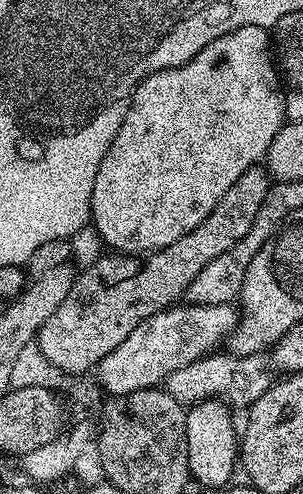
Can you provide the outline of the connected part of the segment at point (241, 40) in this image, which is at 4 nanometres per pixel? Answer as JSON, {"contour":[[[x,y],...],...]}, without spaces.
{"contour":[[[242,25],[218,37],[218,41],[210,41],[210,45],[206,45],[206,49],[202,49],[202,53],[198,53],[190,61],[177,67],[156,71],[143,79],[134,89],[126,117],[106,157],[102,157],[102,165],[98,165],[98,177],[94,177],[90,223],[101,235],[103,246],[121,255],[143,255],[150,251],[160,251],[166,245],[174,245],[178,237],[186,237],[186,233],[190,233],[195,227],[202,225],[202,221],[206,221],[214,205],[222,201],[222,193],[226,193],[226,189],[230,189],[230,185],[234,185],[234,181],[238,181],[238,177],[242,177],[246,169],[257,166],[267,156],[270,141],[274,141],[278,129],[283,127],[285,122],[282,76],[274,62],[274,39],[267,27]]]}

